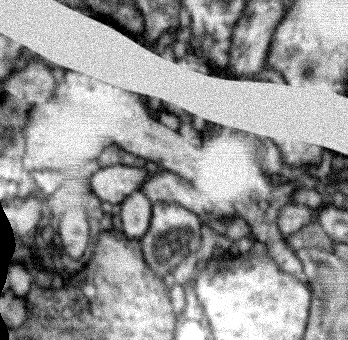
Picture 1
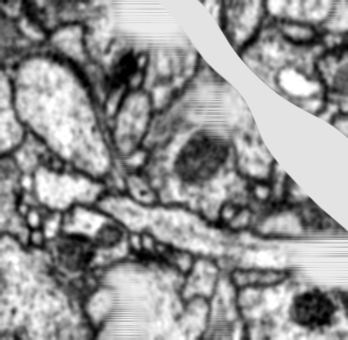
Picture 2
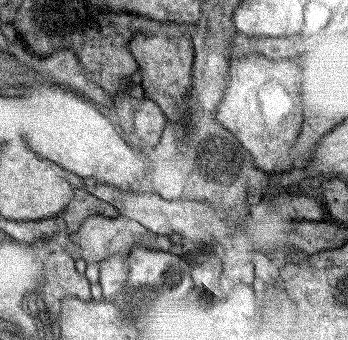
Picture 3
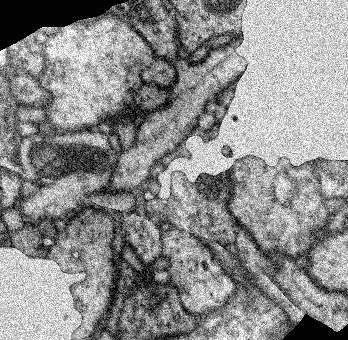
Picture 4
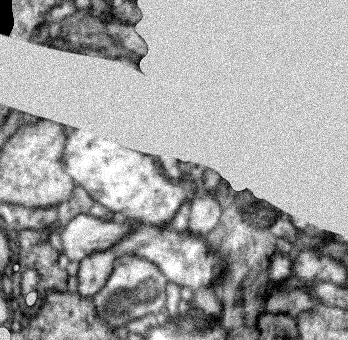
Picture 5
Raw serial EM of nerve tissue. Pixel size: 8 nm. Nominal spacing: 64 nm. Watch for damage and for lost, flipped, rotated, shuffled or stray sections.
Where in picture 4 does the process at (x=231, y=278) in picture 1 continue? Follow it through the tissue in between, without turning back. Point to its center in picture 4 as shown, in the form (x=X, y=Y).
(x=92, y=69)

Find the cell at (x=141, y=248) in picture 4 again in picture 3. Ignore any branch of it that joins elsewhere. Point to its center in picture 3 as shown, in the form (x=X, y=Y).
(x=148, y=124)

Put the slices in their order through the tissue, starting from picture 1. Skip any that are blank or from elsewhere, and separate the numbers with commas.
1, 5, 3, 2, 4

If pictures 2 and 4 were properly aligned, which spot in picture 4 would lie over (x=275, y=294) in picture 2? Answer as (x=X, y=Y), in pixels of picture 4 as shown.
(x=209, y=26)

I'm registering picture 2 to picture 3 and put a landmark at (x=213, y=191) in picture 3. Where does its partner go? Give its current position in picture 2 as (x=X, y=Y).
(x=190, y=196)

